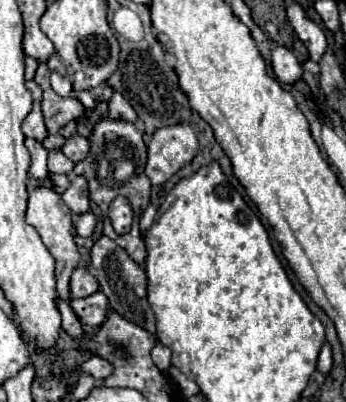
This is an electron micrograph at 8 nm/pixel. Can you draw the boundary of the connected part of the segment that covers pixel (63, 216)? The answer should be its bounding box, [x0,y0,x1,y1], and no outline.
[26,184,80,300]

